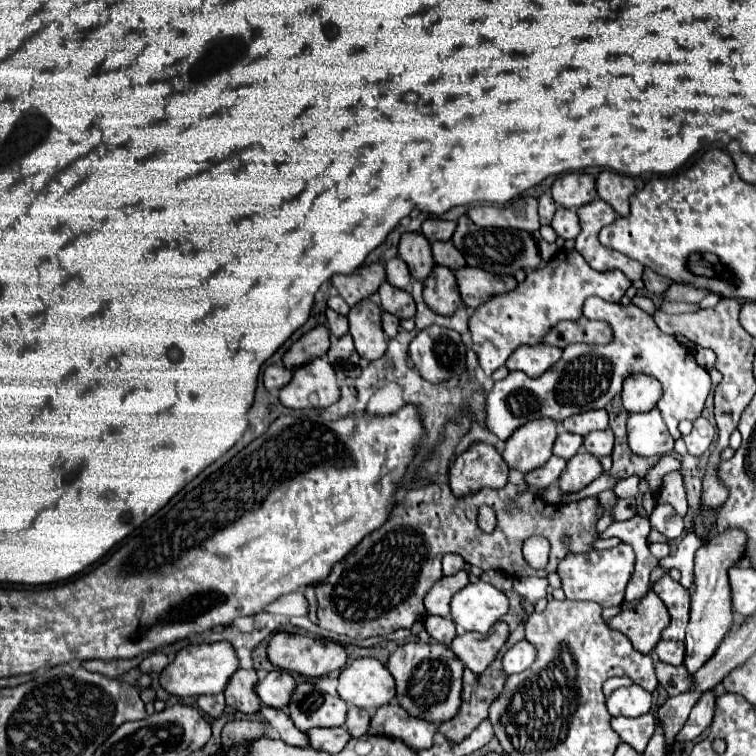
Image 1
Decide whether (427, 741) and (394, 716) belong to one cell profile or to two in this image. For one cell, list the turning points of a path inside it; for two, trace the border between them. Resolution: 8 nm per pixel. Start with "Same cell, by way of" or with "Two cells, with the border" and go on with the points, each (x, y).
Same cell, by way of (421, 730)

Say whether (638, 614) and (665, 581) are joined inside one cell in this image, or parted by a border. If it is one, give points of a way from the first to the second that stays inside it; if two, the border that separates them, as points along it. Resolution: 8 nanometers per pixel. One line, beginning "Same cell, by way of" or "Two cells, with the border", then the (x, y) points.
Two cells, with the border (650, 590), (653, 590), (663, 600), (663, 603), (665, 603), (665, 605), (667, 606), (670, 615), (669, 626), (662, 632), (662, 638)

